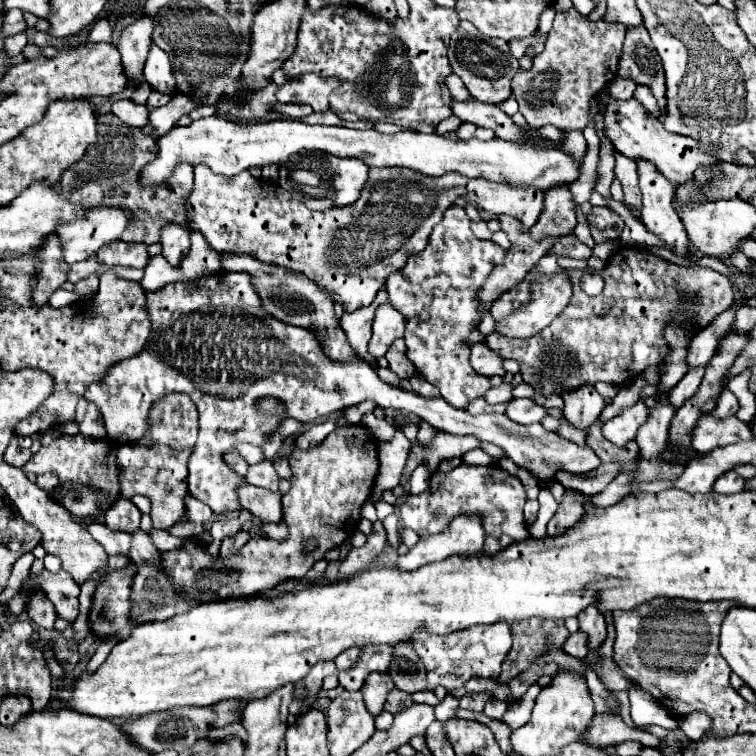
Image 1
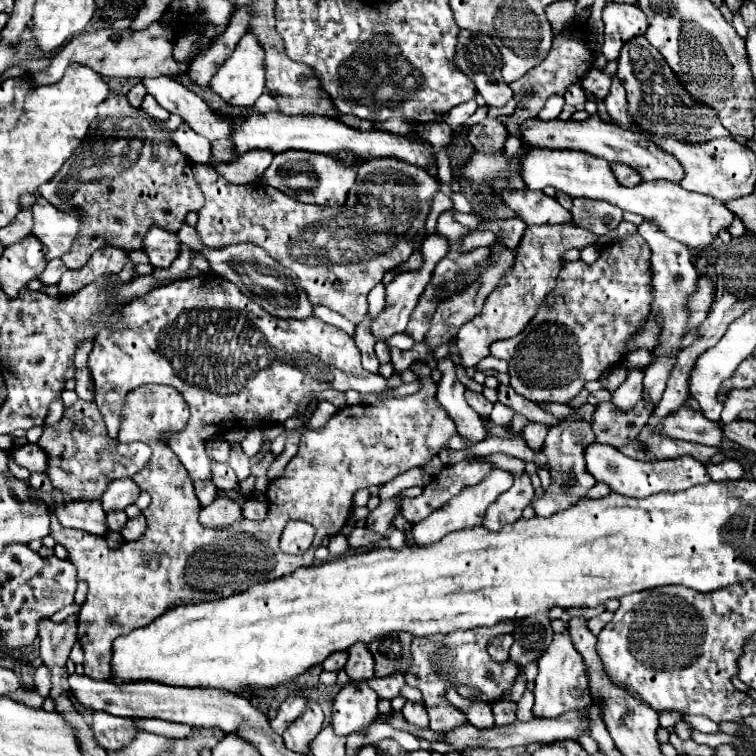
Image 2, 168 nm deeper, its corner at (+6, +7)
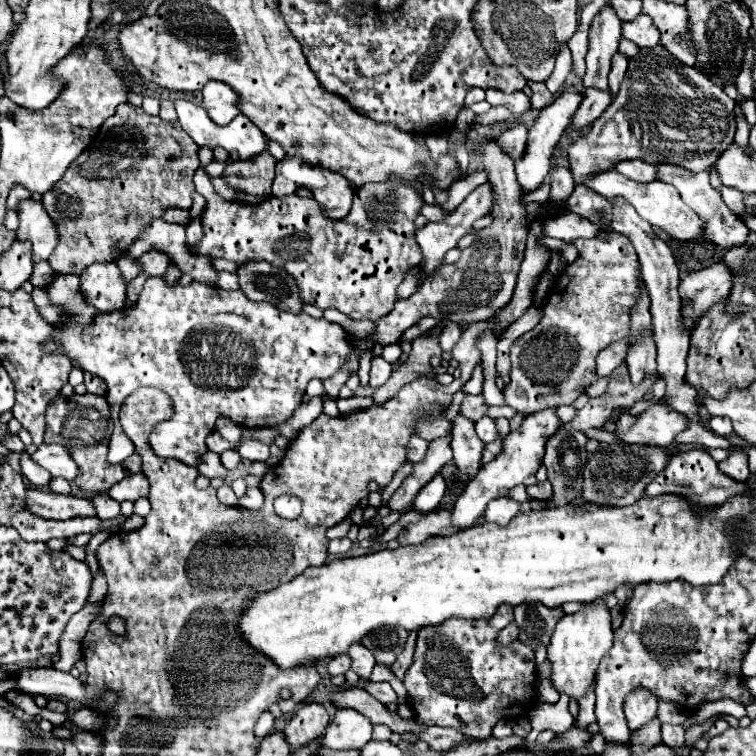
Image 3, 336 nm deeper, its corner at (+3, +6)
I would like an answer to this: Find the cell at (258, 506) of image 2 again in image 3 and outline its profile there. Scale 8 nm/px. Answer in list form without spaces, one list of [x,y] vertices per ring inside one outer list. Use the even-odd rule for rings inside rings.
[[[247,488],[247,494],[239,498],[239,506],[247,510],[259,510],[263,506],[263,494],[259,488]]]

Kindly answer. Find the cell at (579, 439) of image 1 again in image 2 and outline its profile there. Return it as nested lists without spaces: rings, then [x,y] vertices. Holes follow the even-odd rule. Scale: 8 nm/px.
[[[526,423],[526,427],[522,429],[522,437],[526,439],[530,449],[534,449],[534,451],[542,449],[542,439],[546,437],[546,429],[548,427],[538,425],[538,423]]]

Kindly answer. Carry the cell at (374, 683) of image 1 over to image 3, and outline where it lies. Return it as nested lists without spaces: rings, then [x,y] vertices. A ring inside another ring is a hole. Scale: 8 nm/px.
[[[343,708],[337,710],[333,720],[329,722],[321,746],[333,750],[347,750],[347,748],[361,748],[371,740],[371,720],[359,714],[357,710]]]

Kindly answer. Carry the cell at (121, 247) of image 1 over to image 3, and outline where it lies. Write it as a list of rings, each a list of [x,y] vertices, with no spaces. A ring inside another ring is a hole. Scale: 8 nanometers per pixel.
[[[97,262],[87,266],[79,276],[79,290],[83,298],[97,306],[99,312],[113,312],[123,308],[127,282],[115,262]]]

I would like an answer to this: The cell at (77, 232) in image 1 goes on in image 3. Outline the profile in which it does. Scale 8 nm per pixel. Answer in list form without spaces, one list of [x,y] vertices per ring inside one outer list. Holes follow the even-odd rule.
[[[25,200],[19,204],[19,228],[17,228],[17,240],[29,240],[33,244],[33,258],[35,262],[47,260],[51,256],[51,252],[55,250],[55,246],[59,244],[59,230],[55,228],[55,222],[51,220],[51,216],[47,214],[47,210],[43,208],[43,204],[39,200]]]

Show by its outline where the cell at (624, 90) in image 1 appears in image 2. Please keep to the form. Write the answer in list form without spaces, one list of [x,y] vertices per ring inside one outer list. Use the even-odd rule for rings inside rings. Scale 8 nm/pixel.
[[[592,67],[592,69],[588,69],[588,73],[580,79],[580,83],[582,83],[582,87],[588,91],[588,93],[592,93],[596,99],[604,99],[606,95],[608,95],[608,91],[610,91],[610,77],[606,75],[606,73],[602,73],[600,69],[596,69],[596,67]]]

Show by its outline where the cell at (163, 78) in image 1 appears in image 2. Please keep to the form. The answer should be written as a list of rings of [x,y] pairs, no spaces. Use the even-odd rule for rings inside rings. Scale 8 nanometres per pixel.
[[[158,77],[142,81],[148,93],[170,113],[176,113],[184,123],[208,141],[228,139],[232,135],[232,125],[224,121],[216,109],[212,109],[204,99],[186,89],[174,77]]]

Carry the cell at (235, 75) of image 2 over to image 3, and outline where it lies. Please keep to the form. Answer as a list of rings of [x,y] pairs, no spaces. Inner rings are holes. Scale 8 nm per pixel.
[[[211,80],[203,88],[203,108],[219,126],[229,124],[235,116],[239,116],[239,94],[231,90],[225,82]]]

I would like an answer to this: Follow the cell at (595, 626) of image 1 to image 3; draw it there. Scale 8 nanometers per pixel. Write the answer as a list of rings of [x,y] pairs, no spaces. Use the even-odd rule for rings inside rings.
[[[645,690],[632,692],[626,698],[623,712],[627,718],[629,730],[637,732],[657,716],[657,698]]]

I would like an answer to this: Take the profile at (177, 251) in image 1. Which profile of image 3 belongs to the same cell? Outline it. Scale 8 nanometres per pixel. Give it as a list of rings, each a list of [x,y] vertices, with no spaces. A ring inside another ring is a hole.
[[[151,248],[149,252],[141,254],[139,262],[143,264],[143,272],[147,276],[163,276],[167,272],[167,268],[171,266],[171,258],[157,248]]]

